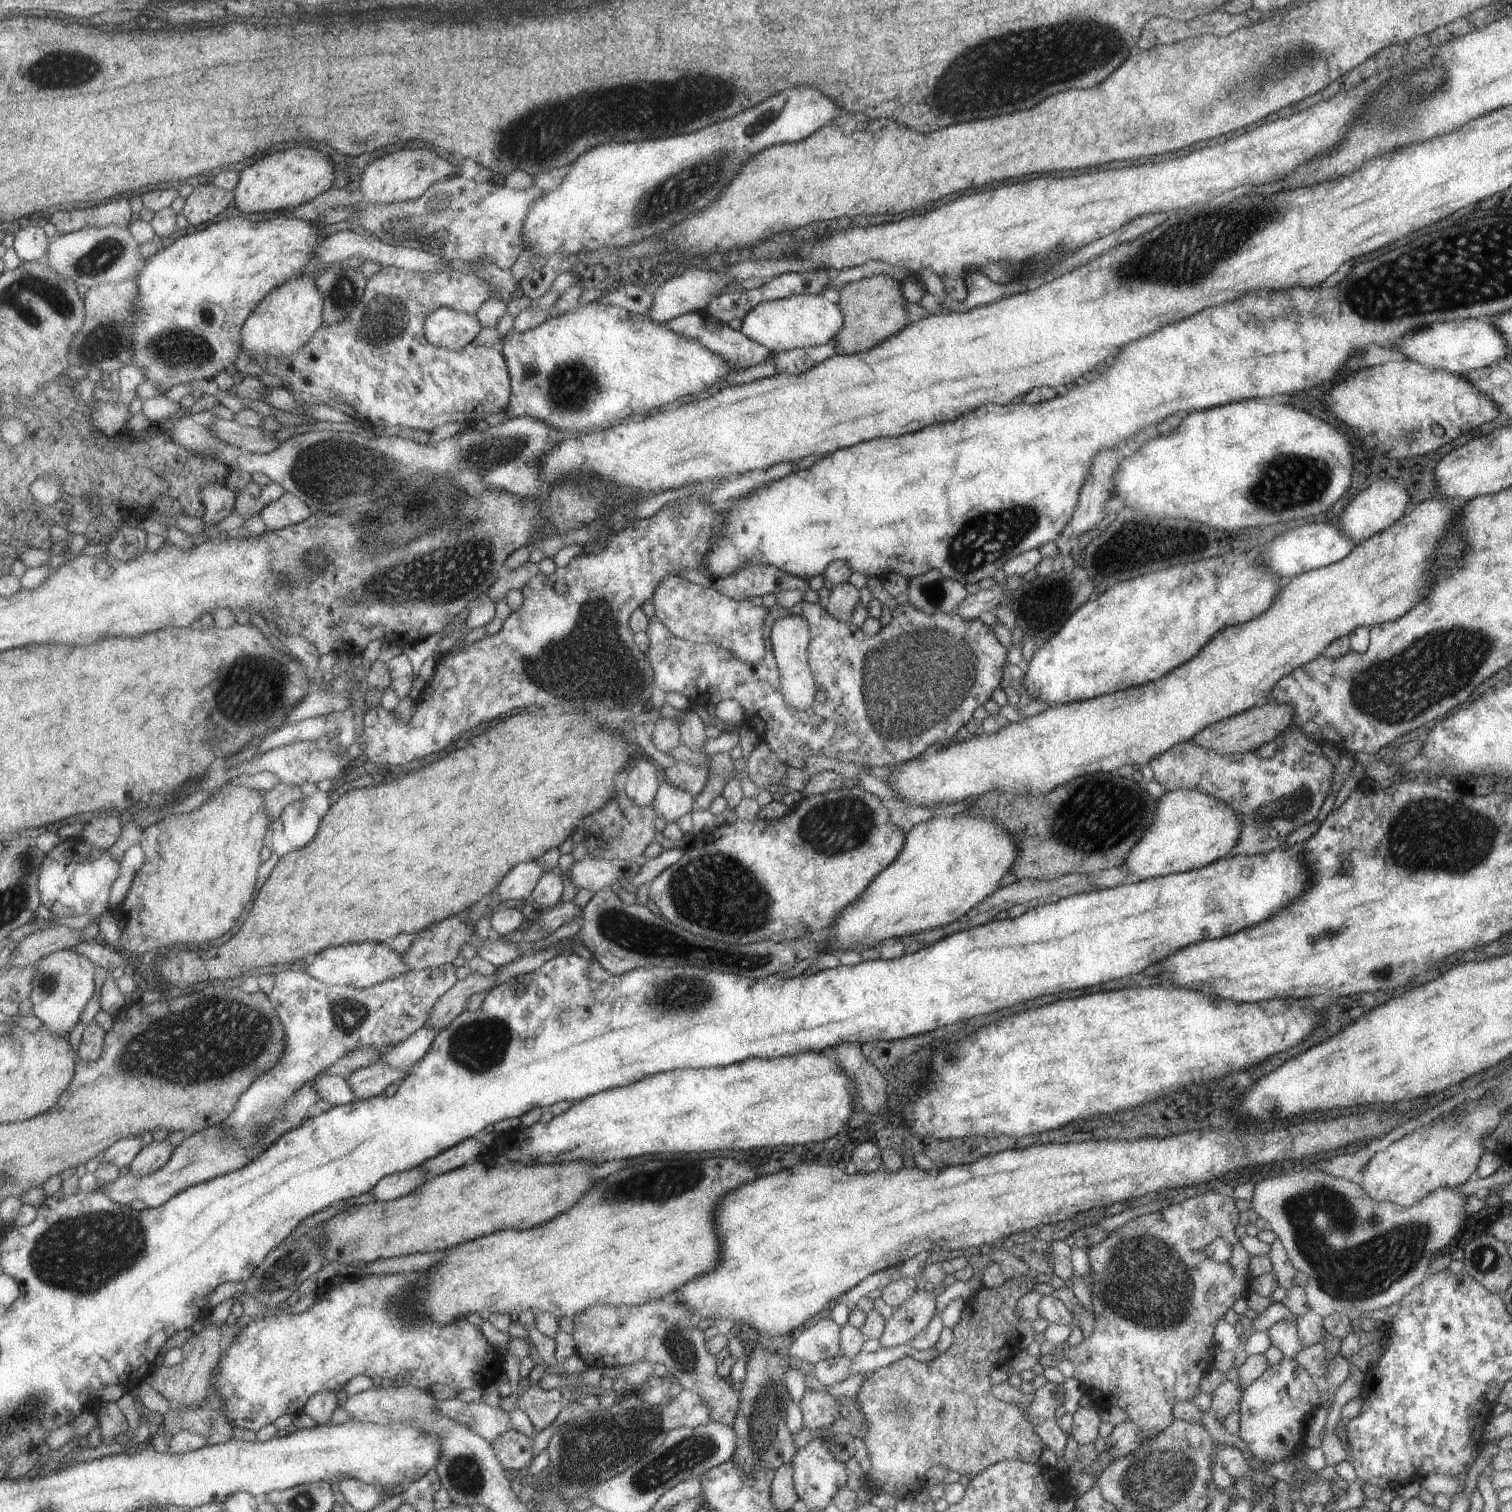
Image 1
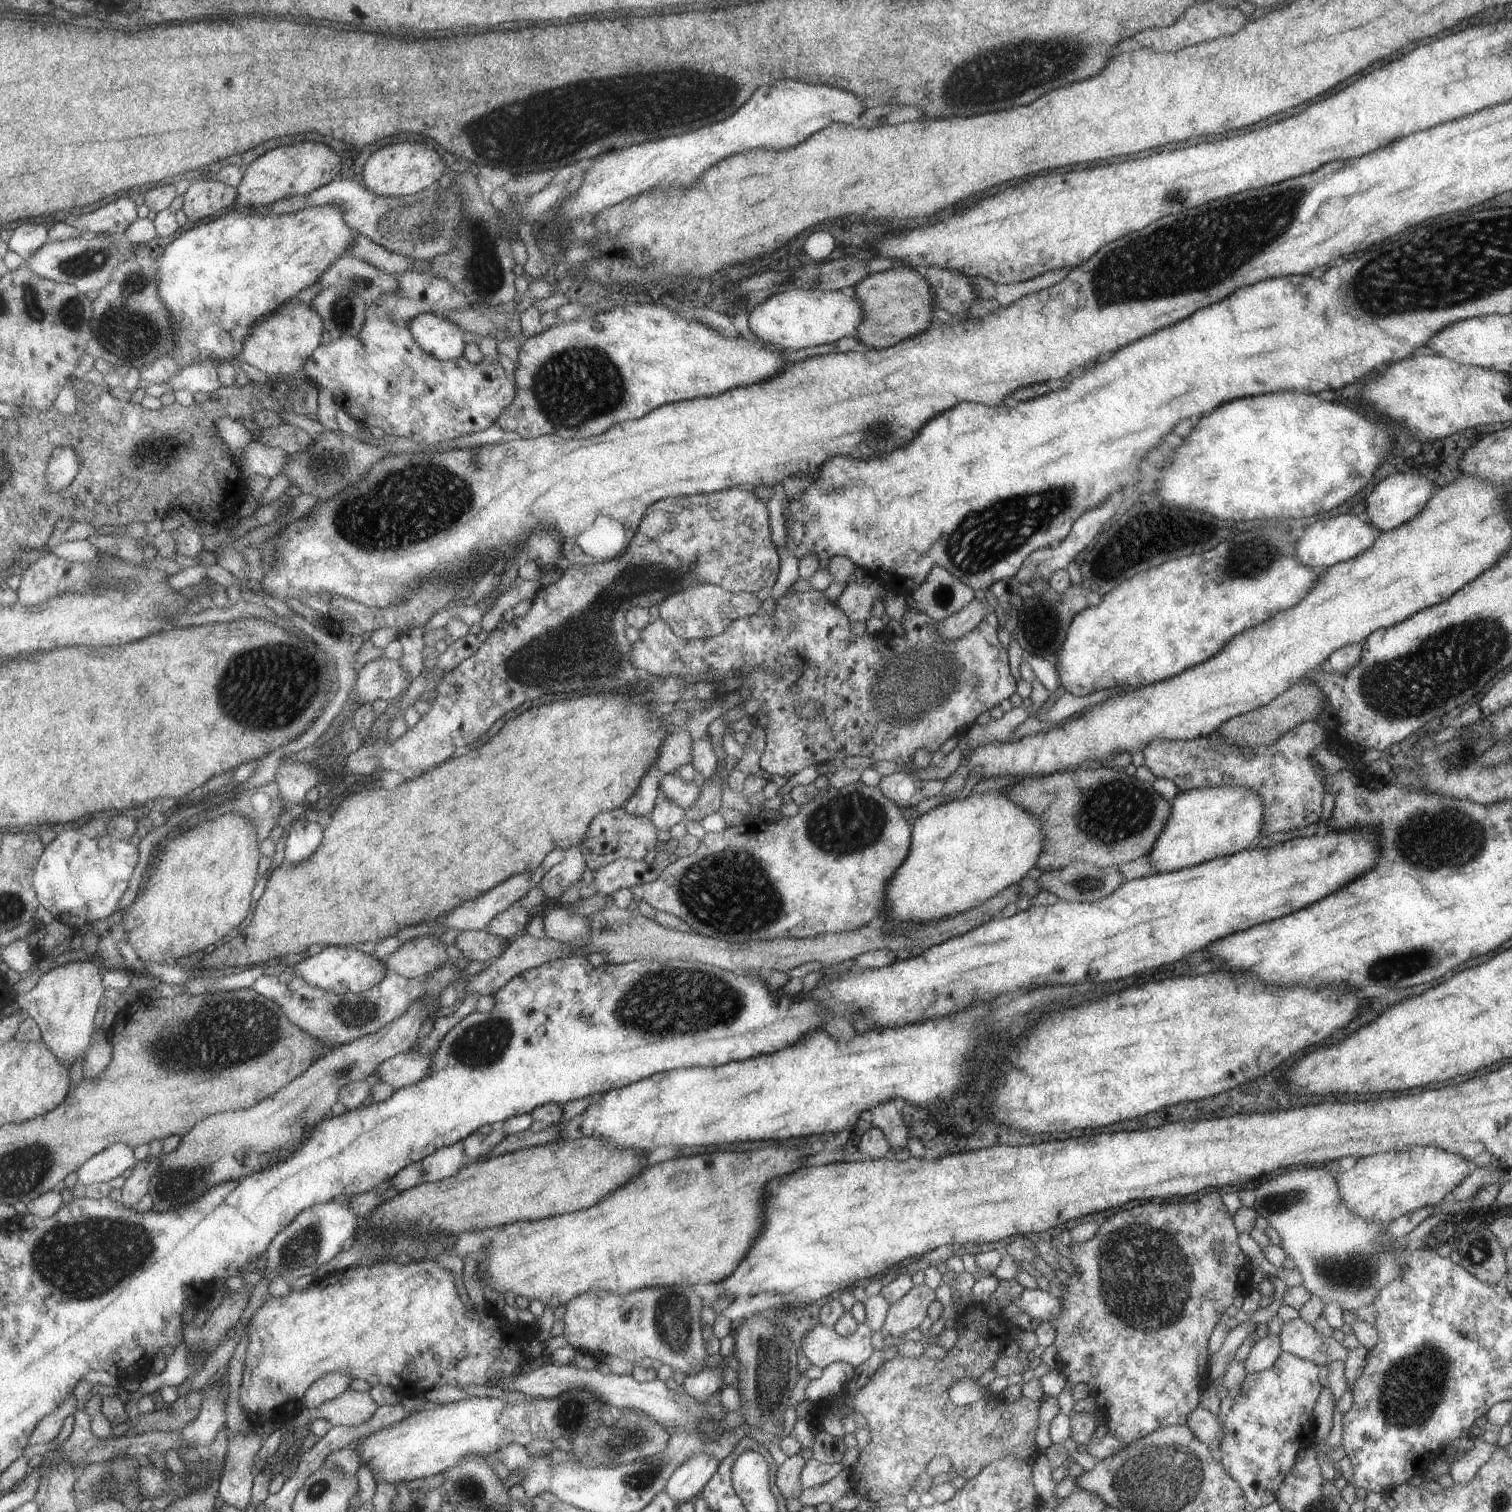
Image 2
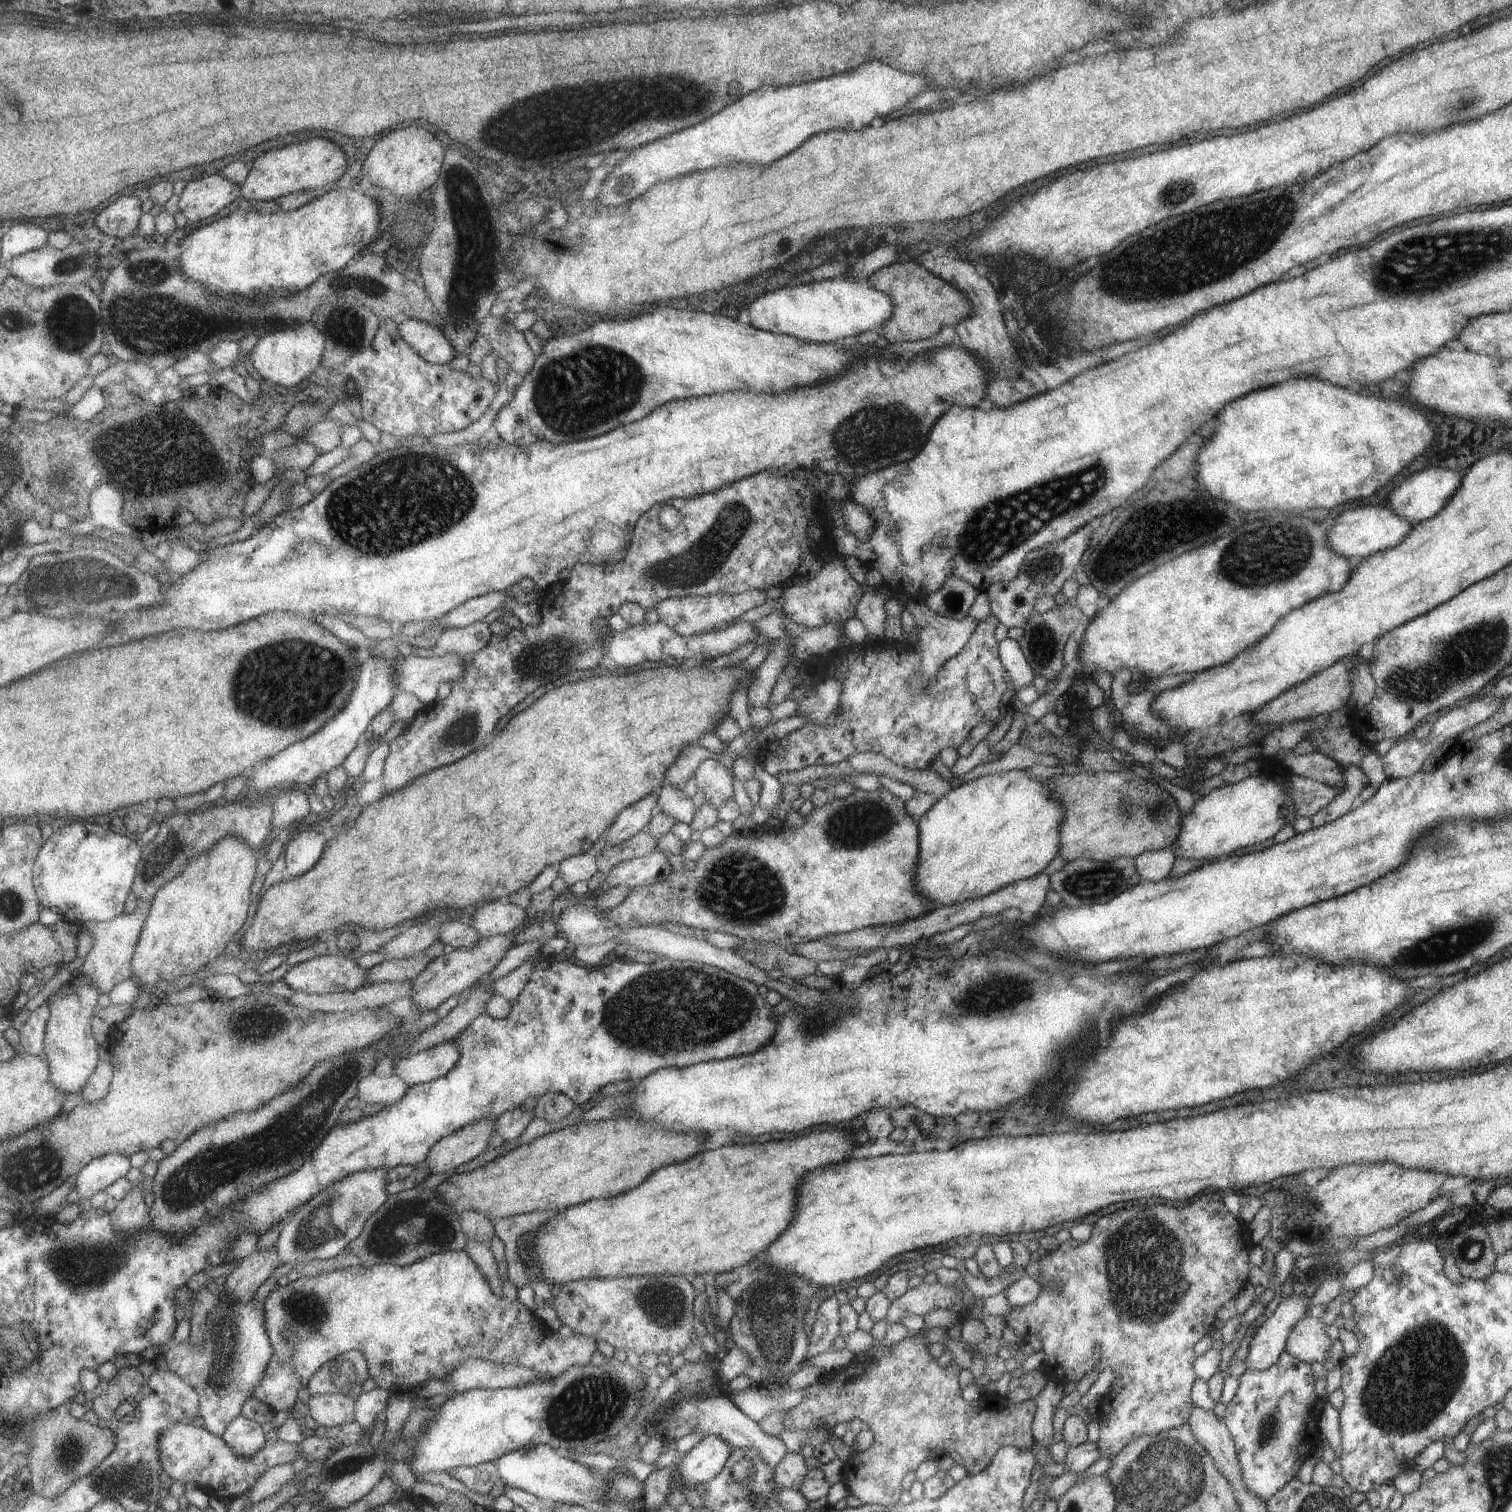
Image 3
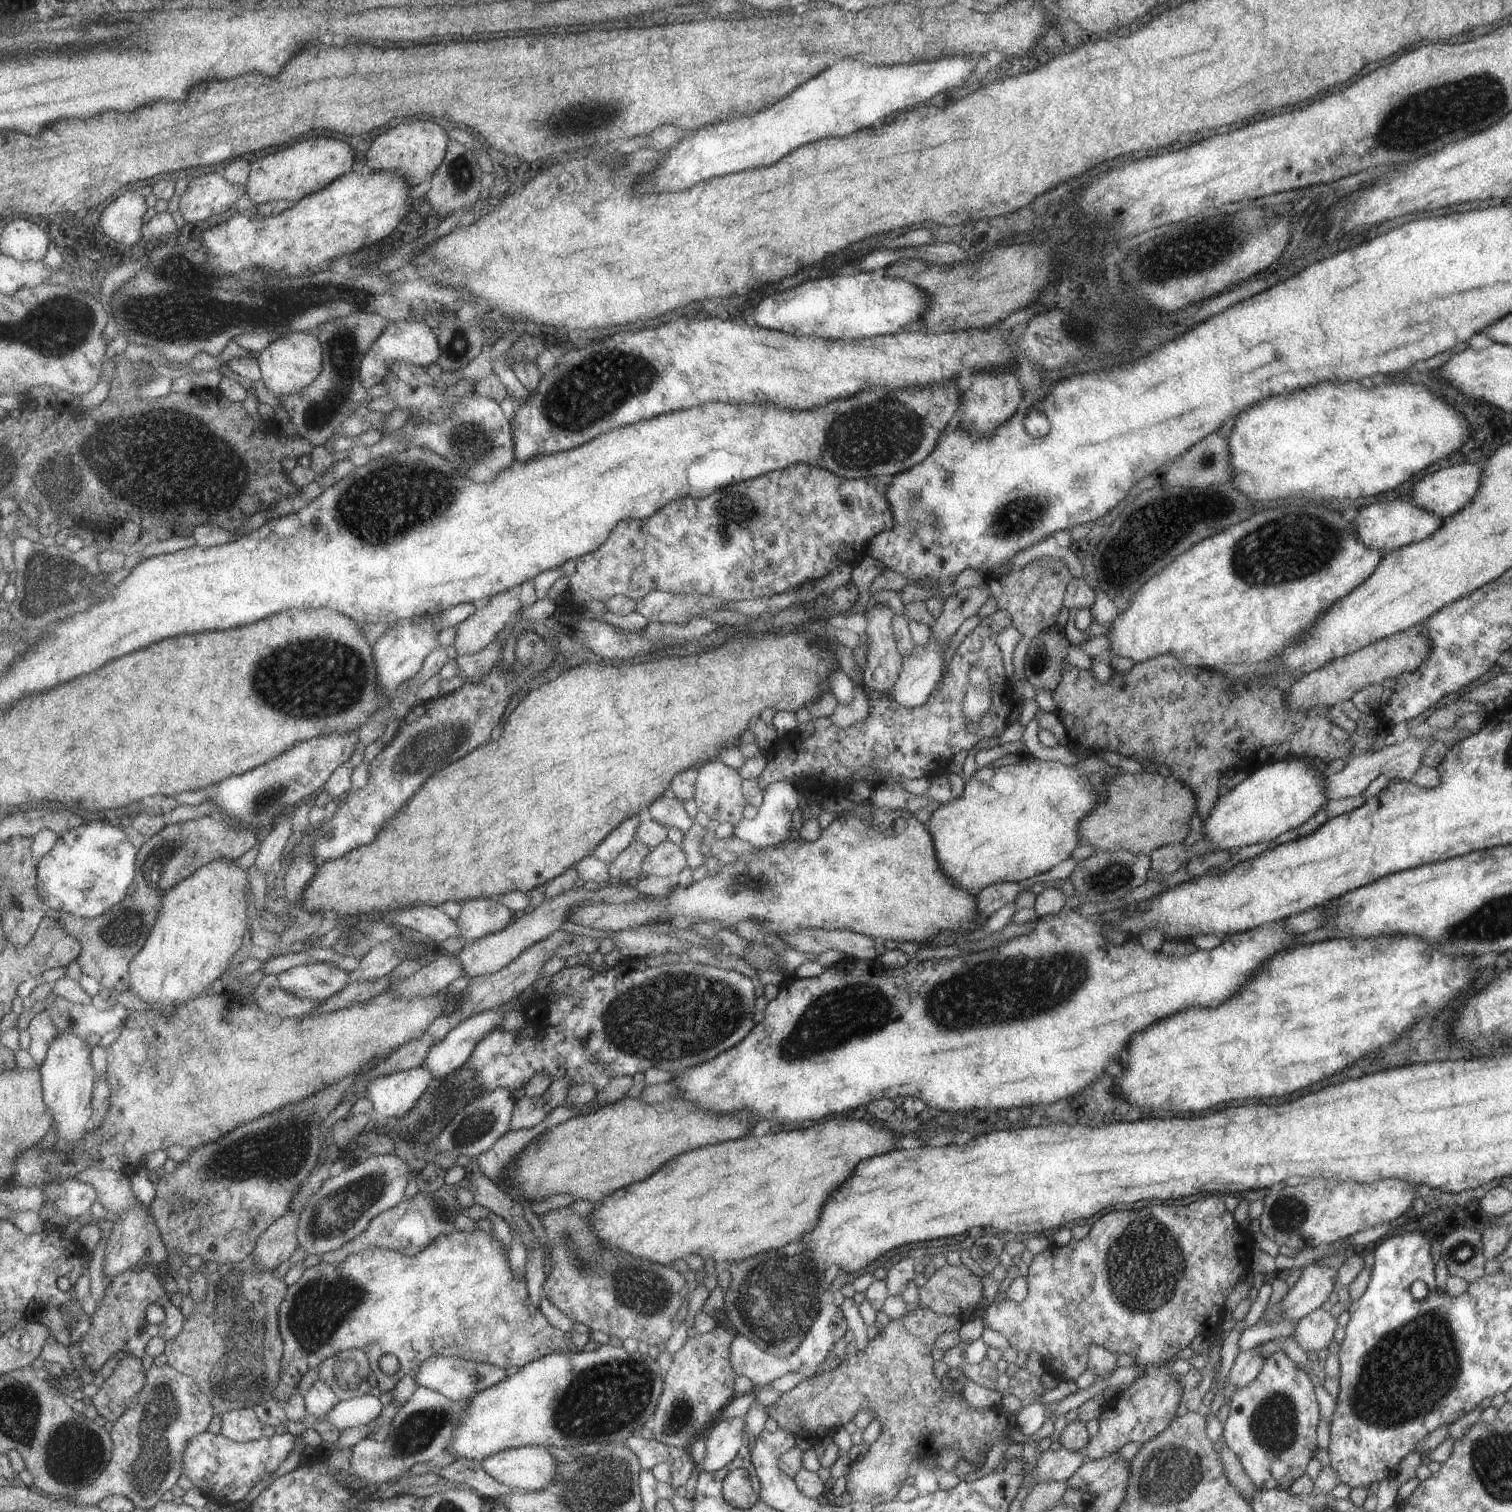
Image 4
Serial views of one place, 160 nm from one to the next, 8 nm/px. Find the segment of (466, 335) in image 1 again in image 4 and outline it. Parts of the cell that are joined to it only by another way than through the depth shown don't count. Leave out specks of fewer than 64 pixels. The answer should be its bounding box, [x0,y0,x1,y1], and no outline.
[358,321,440,389]

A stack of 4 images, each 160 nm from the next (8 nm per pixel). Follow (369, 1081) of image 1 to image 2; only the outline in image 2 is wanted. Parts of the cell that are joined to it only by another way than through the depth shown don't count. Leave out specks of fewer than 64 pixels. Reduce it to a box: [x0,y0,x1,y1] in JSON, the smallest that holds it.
[374,1053,430,1091]

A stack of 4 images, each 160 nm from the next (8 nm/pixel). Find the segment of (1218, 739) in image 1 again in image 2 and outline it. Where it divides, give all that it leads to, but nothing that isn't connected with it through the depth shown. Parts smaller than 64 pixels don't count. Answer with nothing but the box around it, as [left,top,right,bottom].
[1214,680,1326,747]

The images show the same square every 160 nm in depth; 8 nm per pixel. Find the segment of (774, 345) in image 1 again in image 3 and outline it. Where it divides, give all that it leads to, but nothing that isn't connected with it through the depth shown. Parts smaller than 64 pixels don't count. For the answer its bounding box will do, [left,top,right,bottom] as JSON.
[748,276,893,344]

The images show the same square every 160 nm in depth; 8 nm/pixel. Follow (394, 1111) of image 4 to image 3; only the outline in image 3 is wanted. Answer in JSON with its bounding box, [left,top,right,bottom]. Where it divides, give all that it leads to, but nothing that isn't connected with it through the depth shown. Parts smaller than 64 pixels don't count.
[356,1073,408,1106]

